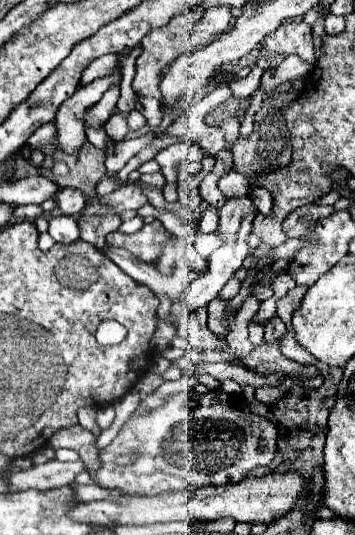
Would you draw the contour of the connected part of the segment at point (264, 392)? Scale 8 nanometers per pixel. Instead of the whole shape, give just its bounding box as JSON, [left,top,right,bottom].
[255,387,287,405]

